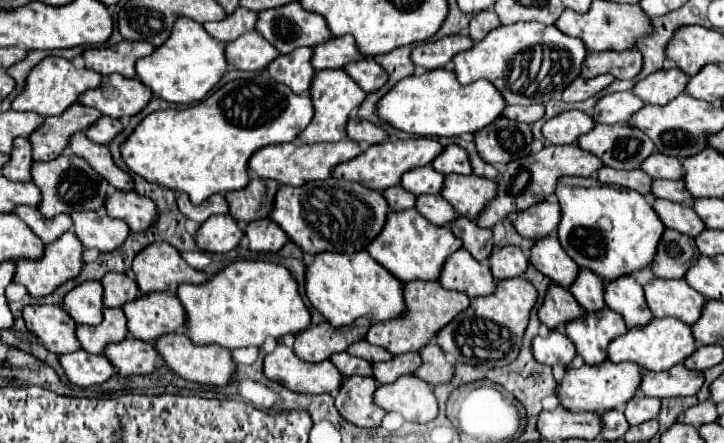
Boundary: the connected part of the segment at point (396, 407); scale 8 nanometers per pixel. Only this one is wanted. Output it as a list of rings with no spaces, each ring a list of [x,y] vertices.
[[[411,374],[379,386],[373,402],[383,410],[399,412],[409,422],[429,422],[437,416],[437,400],[429,384]]]

